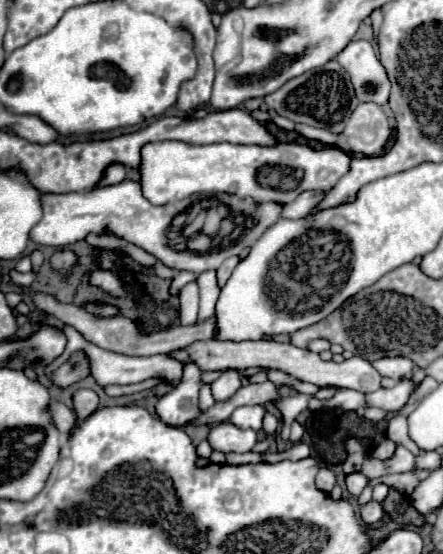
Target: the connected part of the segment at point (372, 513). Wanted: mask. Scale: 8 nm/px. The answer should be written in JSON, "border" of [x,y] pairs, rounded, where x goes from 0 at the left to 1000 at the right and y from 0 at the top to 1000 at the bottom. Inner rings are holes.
{"border":[[[831,906],[831,910],[822,910],[813,917],[813,931],[817,931],[822,946],[844,946],[844,942],[862,939],[862,931],[867,931],[862,910],[858,906]]]}

